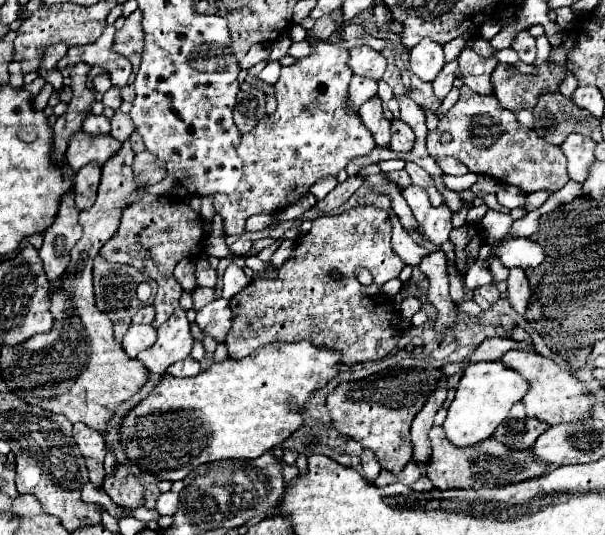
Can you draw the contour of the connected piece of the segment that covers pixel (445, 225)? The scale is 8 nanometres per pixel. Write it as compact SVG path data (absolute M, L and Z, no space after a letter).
M411 185L407 189L403 189L403 197L409 203L419 231L435 245L443 245L449 241L449 233L453 231L451 225L451 209L447 205L441 207L433 207L429 203L429 197L423 189Z

